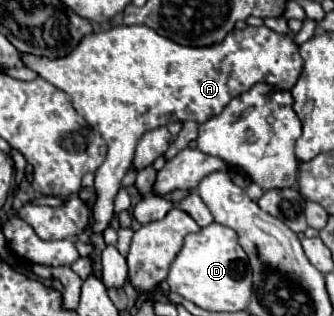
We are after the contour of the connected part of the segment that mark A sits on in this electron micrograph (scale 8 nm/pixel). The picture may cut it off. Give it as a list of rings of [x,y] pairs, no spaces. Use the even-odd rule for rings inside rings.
[[[117,26],[83,36],[71,54],[63,58],[49,60],[45,56],[21,54],[21,60],[43,80],[67,92],[77,114],[109,142],[107,158],[95,172],[97,200],[91,208],[91,230],[95,234],[111,226],[115,196],[125,172],[133,164],[135,146],[145,130],[165,126],[173,120],[205,122],[219,114],[231,98],[251,90],[255,82],[291,90],[303,68],[293,36],[277,34],[267,26],[233,30],[221,46],[207,48],[179,46],[147,26]]]

